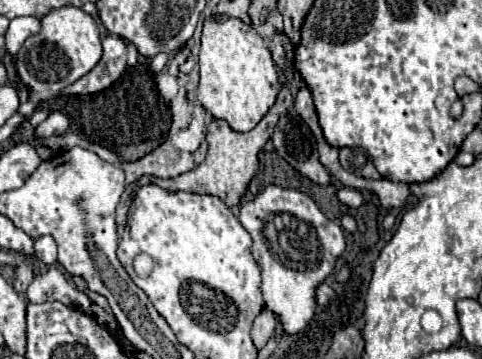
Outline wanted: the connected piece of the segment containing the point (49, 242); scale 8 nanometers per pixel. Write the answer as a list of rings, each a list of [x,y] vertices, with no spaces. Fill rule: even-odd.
[[[41,236],[35,240],[35,256],[45,262],[45,264],[55,264],[57,262],[57,244],[51,236]]]

